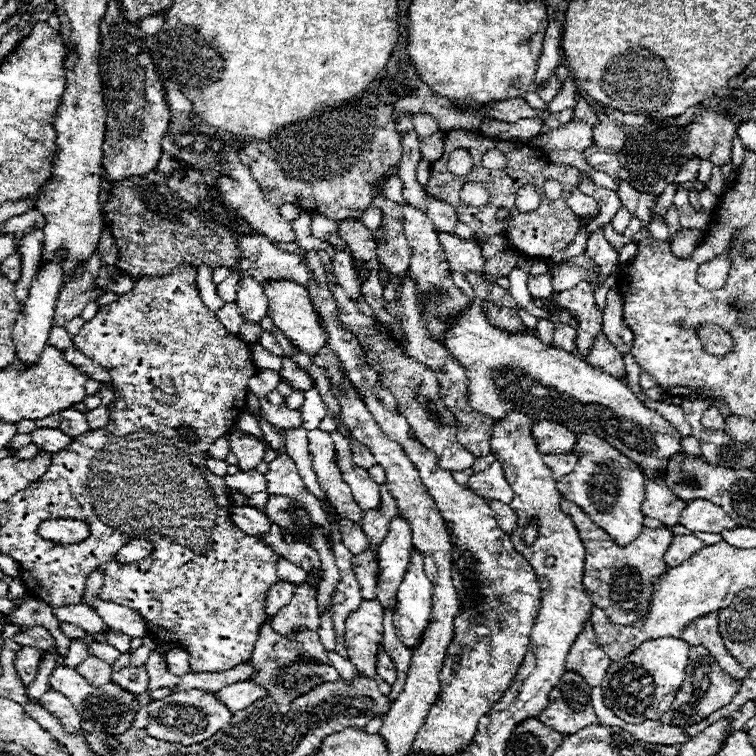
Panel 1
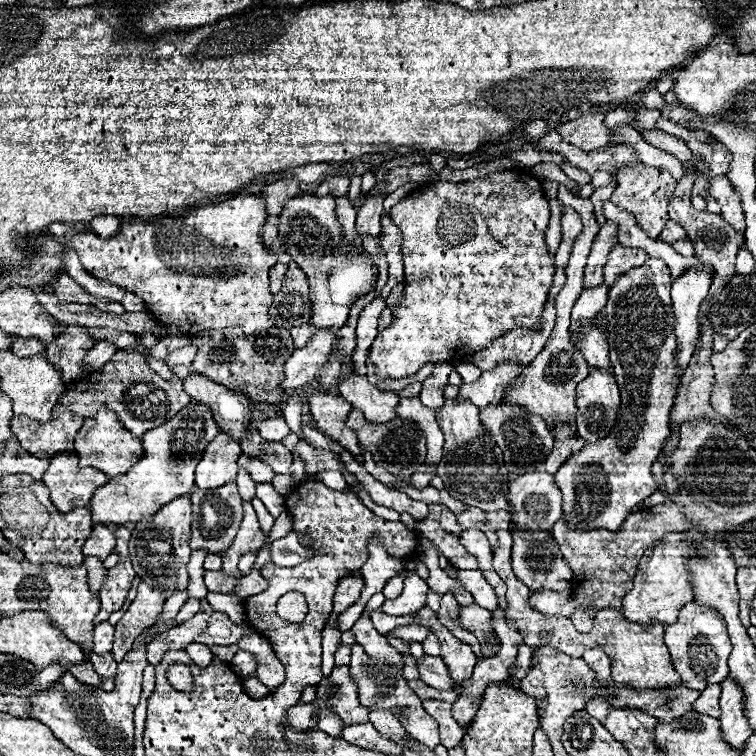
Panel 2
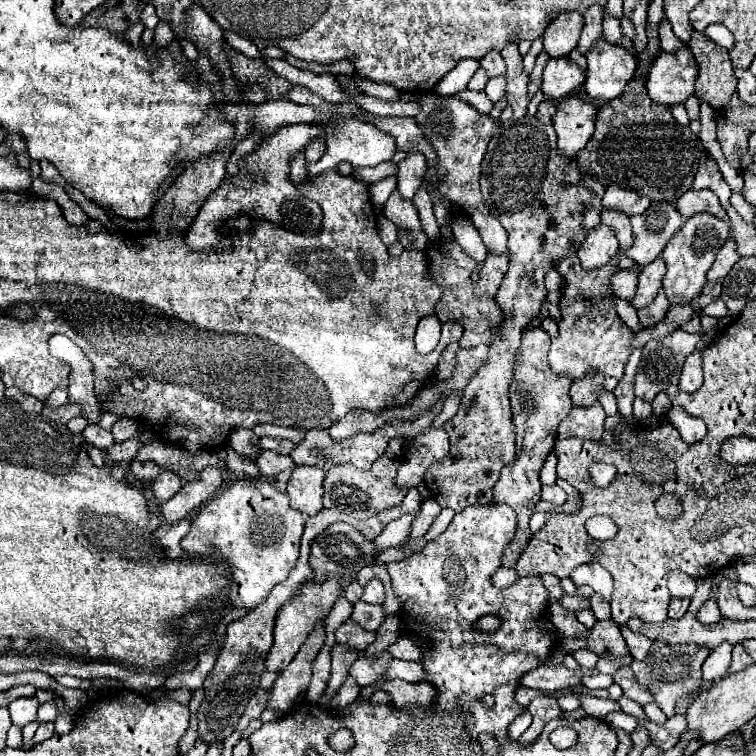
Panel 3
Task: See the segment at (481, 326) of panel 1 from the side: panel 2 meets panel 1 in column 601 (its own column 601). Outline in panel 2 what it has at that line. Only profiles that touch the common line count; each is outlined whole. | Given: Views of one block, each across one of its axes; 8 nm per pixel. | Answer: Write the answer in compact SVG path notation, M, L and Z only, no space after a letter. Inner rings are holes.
M590 368L590 374L578 384L576 392L578 434L586 442L596 442L598 438L608 436L620 406L620 392L614 374Z

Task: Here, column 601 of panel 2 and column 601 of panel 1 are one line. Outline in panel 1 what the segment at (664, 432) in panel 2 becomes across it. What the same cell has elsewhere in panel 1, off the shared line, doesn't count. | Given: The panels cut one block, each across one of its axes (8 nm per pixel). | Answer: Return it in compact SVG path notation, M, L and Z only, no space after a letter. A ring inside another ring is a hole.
M580 434L574 452L578 454L576 470L572 472L572 476L564 476L564 480L558 480L556 488L560 488L560 492L564 492L568 500L576 502L596 526L604 528L604 532L608 532L612 540L616 540L616 544L630 544L644 528L644 472L636 462L626 458L622 452L618 452L598 436Z

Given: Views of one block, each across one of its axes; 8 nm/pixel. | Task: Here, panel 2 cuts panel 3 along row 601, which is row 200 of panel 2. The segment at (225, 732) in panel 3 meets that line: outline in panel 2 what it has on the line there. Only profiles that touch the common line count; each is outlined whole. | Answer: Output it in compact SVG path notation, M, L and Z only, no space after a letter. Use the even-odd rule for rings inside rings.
M284 178L284 180L278 180L278 182L272 182L268 184L264 190L262 190L262 198L266 202L266 208L270 212L270 216L280 216L282 214L282 208L284 208L284 202L288 198L294 198L300 194L300 188L298 188L298 180L296 178Z

